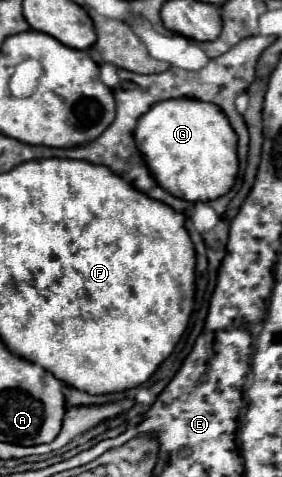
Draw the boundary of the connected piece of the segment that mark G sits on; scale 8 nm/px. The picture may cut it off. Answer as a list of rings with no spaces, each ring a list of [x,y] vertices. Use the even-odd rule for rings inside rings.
[[[167,99],[141,115],[135,143],[155,181],[171,195],[185,201],[213,201],[225,195],[237,177],[237,133],[215,103],[199,99]]]

